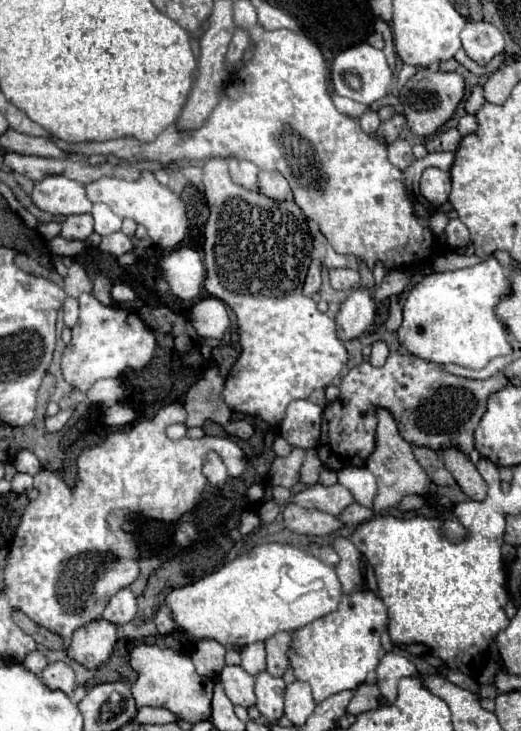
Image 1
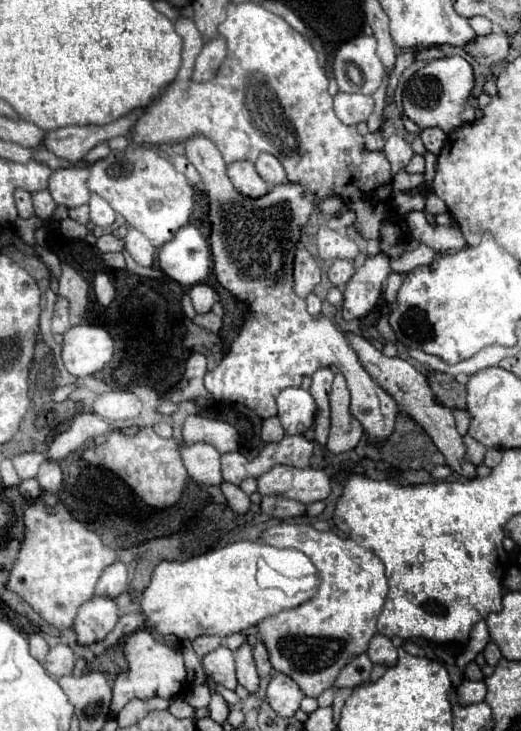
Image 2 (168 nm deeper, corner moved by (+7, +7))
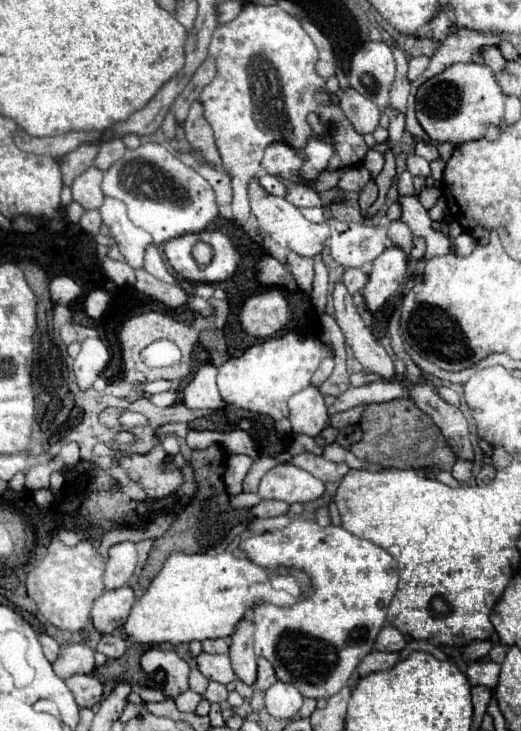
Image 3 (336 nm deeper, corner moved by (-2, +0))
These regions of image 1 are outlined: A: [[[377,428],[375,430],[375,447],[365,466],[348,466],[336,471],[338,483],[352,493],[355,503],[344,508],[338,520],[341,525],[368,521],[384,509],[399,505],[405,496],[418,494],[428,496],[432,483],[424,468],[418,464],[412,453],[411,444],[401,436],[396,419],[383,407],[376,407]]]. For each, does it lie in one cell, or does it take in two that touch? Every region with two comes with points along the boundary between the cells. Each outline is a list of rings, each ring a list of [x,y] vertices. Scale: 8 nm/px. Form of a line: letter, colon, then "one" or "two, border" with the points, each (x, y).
A: two, border (366, 465), (376, 481), (372, 507), (355, 503)

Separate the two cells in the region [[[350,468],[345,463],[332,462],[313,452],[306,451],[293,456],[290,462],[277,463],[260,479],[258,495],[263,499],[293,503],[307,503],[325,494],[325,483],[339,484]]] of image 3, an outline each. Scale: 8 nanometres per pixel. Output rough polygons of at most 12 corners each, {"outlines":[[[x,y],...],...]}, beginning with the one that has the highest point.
{"outlines":[[[310,451],[290,463],[324,483],[339,484],[350,470]],[[290,462],[260,479],[263,499],[307,503],[325,483]]]}

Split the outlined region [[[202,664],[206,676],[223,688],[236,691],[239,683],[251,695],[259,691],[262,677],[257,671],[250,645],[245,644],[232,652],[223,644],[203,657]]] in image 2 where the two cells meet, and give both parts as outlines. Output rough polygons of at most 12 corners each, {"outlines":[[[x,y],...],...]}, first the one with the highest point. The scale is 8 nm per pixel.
{"outlines":[[[225,644],[203,657],[206,676],[236,691],[235,654]],[[243,645],[235,654],[237,682],[251,695],[261,678],[252,647]]]}

